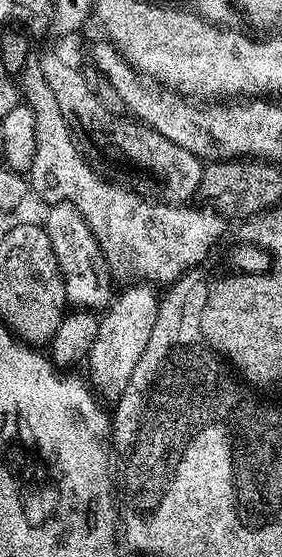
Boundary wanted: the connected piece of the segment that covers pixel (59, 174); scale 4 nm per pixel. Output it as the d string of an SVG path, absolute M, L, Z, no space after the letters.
M42 78L34 79L28 82L27 88L25 84L26 103L30 104L37 118L37 155L29 173L34 195L36 192L46 202L67 200L81 210L116 281L170 286L203 263L224 239L224 217L203 206L187 208L191 206L168 204L155 198L146 200L119 184L110 184L77 143L75 133L61 114L61 106L57 106L57 98L53 98L53 90L49 90Z

